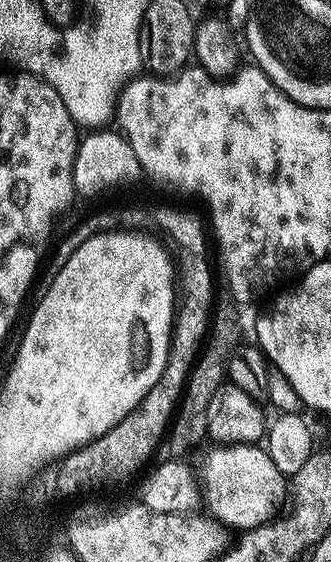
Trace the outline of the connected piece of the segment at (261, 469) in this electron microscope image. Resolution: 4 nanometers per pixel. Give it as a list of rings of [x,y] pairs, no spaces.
[[[224,445],[208,459],[208,471],[215,493],[208,505],[211,514],[221,523],[234,529],[251,529],[271,523],[277,518],[287,493],[285,475],[260,445]]]

